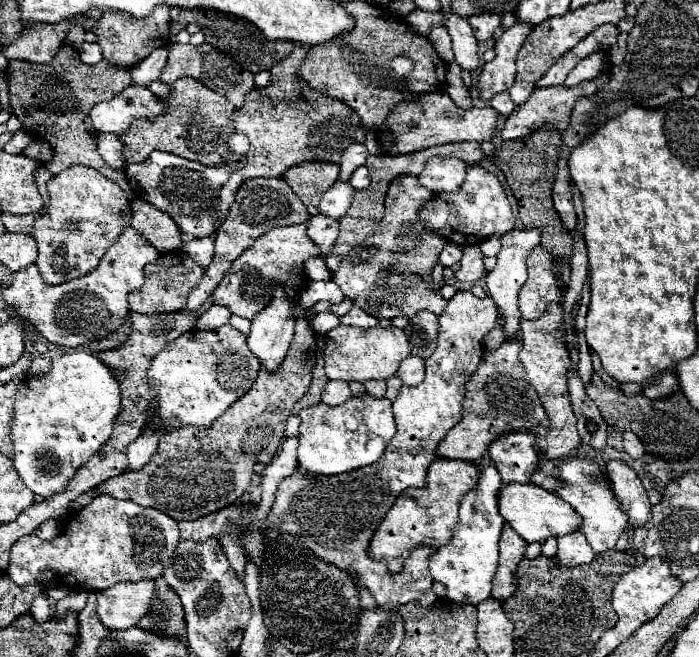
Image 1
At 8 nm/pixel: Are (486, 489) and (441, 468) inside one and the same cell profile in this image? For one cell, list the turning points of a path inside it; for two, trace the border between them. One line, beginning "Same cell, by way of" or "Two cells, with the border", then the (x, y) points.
Two cells, with the border (454, 535), (459, 525), (459, 506), (462, 499), (464, 495), (469, 493), (469, 490), (478, 485), (479, 478), (481, 477), (481, 466), (477, 462)

